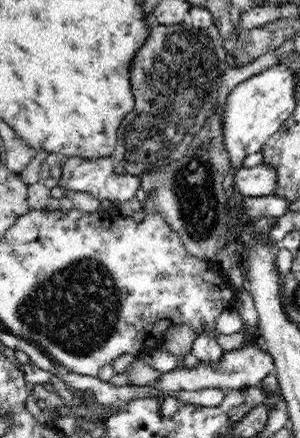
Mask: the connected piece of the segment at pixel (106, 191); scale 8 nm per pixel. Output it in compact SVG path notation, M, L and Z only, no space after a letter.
M112 155L103 159L86 160L68 157L62 168L60 186L66 190L87 192L99 201L126 202L140 190L140 177L114 171Z

